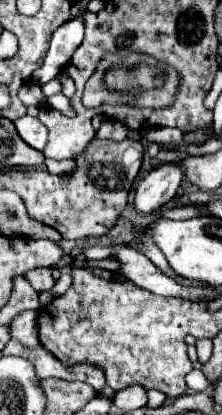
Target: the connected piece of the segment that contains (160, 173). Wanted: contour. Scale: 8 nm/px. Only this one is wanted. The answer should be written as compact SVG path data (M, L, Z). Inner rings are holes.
M163 163L155 167L149 175L141 179L137 187L137 193L135 193L137 211L151 213L161 205L169 203L175 197L183 177L185 173L179 163Z

